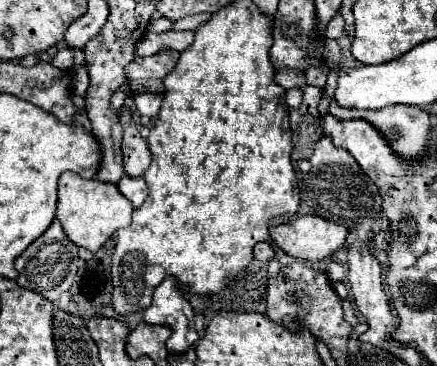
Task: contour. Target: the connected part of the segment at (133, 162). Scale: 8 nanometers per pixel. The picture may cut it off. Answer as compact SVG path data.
M127 110L119 112L119 122L123 126L123 164L129 176L143 176L151 162L151 152L145 138L139 134L139 128L133 116Z

